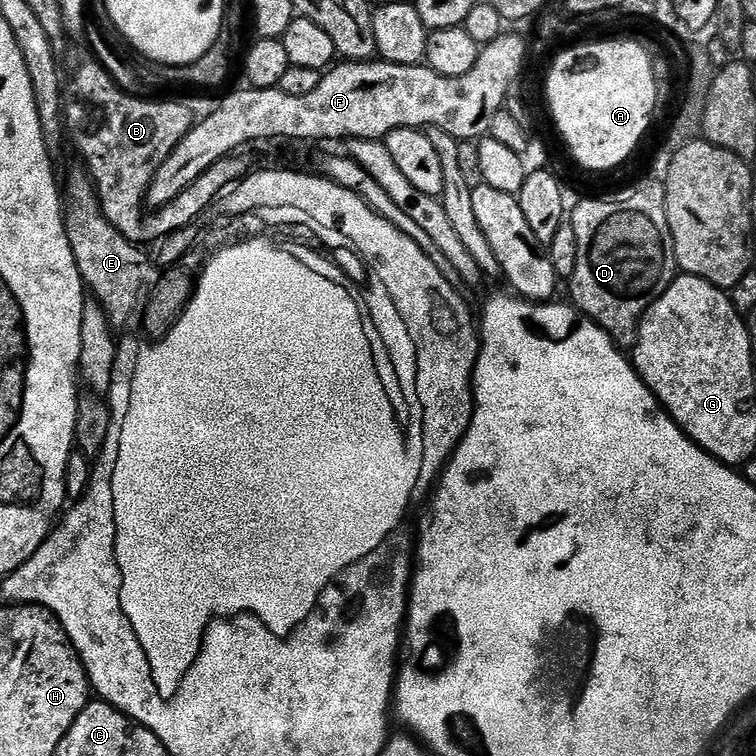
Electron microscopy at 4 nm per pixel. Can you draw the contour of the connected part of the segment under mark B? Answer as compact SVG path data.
M88 58L88 61L86 61L85 64L78 65L77 68L73 70L72 77L70 77L69 80L67 77L66 87L64 89L64 127L66 129L66 136L71 143L72 140L76 143L76 148L80 151L81 158L84 159L84 161L82 161L83 167L86 169L88 175L91 176L93 184L96 185L96 197L100 199L100 209L102 210L102 214L108 219L111 226L114 226L114 230L118 230L118 233L122 234L122 236L128 239L130 243L139 246L149 246L148 244L154 243L155 240L159 240L159 242L163 241L165 238L171 236L172 233L180 232L184 225L201 219L201 217L203 217L204 214L207 213L209 209L229 191L229 189L239 184L250 172L250 167L248 168L248 160L244 157L244 154L233 154L228 156L226 159L218 161L214 166L210 166L210 170L206 170L202 174L202 178L195 180L189 188L182 190L182 194L178 194L178 198L174 198L174 202L170 202L166 206L155 209L151 214L146 214L144 199L148 193L150 182L158 170L158 166L162 166L162 162L166 162L166 158L170 158L170 150L174 150L174 146L178 146L178 142L182 142L182 138L188 133L194 123L194 115L192 116L191 110L188 109L186 105L175 104L174 101L168 100L172 98L164 98L164 101L152 99L153 98L134 96L132 93L119 88L113 76L110 75L110 73L100 65L99 60L95 58Z

